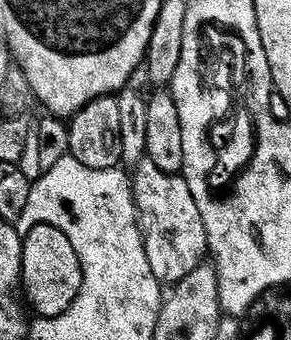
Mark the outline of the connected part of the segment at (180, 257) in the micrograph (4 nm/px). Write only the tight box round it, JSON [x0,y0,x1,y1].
[133,158,209,286]

